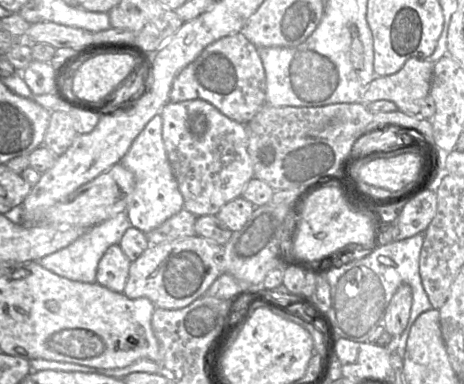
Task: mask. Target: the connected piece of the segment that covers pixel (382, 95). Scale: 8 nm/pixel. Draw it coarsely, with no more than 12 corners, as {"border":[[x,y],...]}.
{"border":[[411,58],[375,78],[359,103],[388,100],[420,113],[435,62]]}

